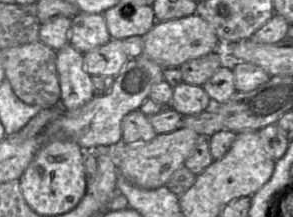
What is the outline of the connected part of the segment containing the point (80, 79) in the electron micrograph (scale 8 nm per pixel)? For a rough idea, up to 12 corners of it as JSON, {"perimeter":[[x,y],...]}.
{"perimeter":[[69,43],[57,51],[63,111],[93,98],[84,55]]}

